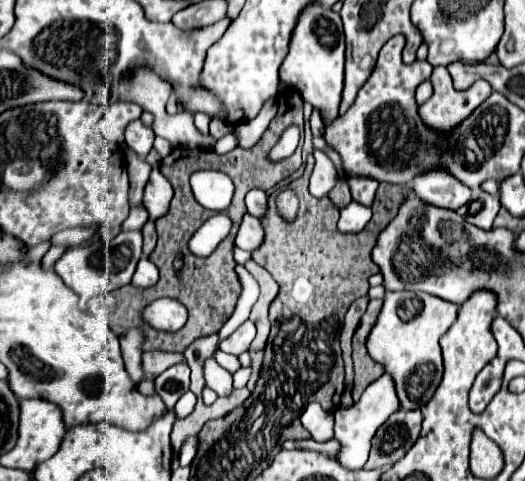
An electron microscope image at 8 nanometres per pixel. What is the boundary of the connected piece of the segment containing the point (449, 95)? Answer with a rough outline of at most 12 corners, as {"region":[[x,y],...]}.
{"region":[[444,66],[434,94],[418,108],[422,122],[450,134],[492,94],[486,80],[456,92]]}

